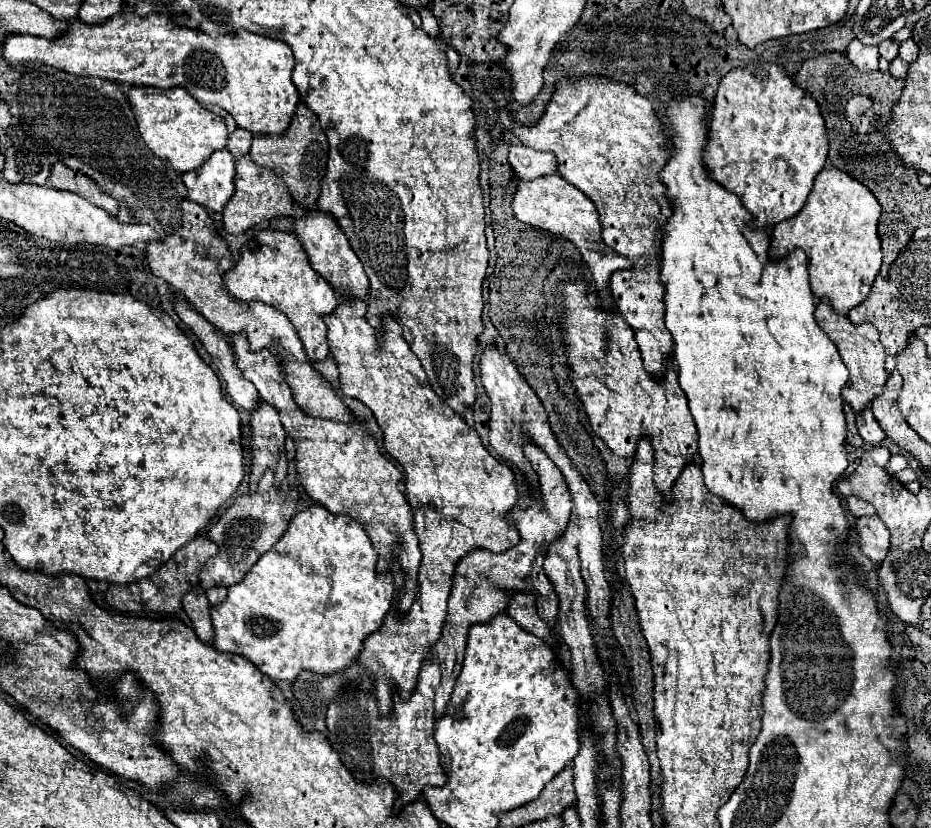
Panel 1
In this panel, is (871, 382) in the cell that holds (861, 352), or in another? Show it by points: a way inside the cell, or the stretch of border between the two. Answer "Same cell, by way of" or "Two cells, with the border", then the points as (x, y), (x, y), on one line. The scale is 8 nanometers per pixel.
Same cell, by way of (870, 367)

